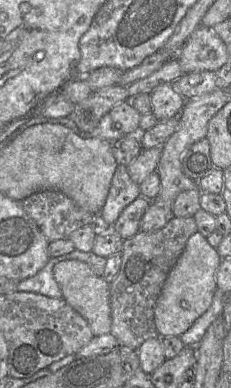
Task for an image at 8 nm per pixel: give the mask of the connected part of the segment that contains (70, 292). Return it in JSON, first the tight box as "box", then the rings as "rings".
{"box":[53,260,111,335],"rings":[[[79,260],[57,263],[53,268],[53,275],[61,289],[62,298],[87,321],[93,335],[108,334],[111,330],[110,283],[97,276],[89,265]]]}

